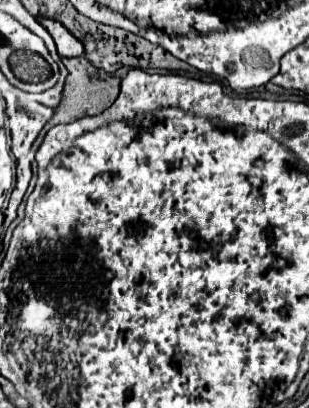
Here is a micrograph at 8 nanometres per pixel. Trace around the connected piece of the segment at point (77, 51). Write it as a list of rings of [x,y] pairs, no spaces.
[[[37,17],[37,21],[41,21],[41,25],[45,25],[45,29],[55,39],[59,57],[81,57],[85,53],[85,45],[77,41],[77,37],[73,37],[59,21],[45,19],[45,17]]]

